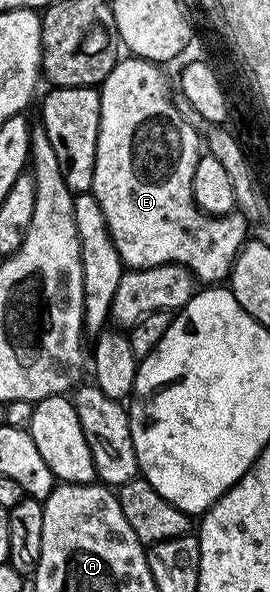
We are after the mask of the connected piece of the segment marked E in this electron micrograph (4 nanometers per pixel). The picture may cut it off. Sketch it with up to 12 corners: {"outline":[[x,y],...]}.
{"outline":[[155,62],[100,86],[90,192],[126,269],[214,287],[248,240],[196,207],[200,133]]}

